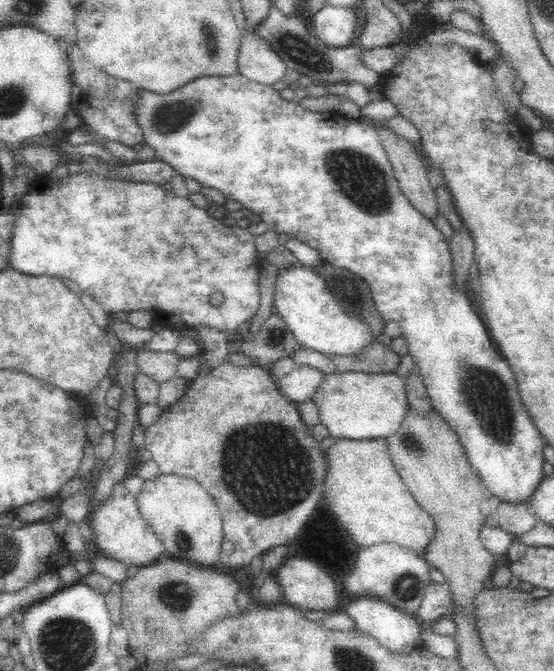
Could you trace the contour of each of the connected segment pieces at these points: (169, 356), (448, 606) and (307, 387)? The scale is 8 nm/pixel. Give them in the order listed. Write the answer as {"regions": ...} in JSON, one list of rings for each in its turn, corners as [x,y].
{"regions":[[[[140,348],[136,350],[138,372],[154,375],[160,382],[177,374],[182,357],[175,350]]],[[[431,577],[424,592],[422,610],[420,610],[417,619],[430,622],[436,617],[450,614],[453,605],[454,602],[450,588],[440,583],[440,581],[436,581],[434,577]]],[[[295,366],[288,374],[275,378],[278,391],[291,400],[310,400],[310,395],[320,386],[324,373],[309,366]]]]}

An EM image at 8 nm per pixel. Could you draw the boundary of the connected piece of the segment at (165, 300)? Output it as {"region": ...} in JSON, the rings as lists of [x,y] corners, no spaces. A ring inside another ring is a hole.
{"region":[[[80,172],[77,176],[67,176],[62,180],[51,180],[48,175],[39,175],[34,181],[28,183],[26,192],[21,196],[21,213],[16,215],[14,226],[11,230],[10,250],[7,255],[8,268],[17,270],[22,274],[32,276],[48,275],[51,277],[66,277],[76,282],[76,286],[92,297],[104,312],[112,315],[116,312],[126,311],[127,313],[135,310],[145,310],[149,312],[154,320],[162,326],[192,328],[201,322],[210,323],[230,332],[233,329],[252,318],[258,309],[260,294],[258,285],[258,270],[261,261],[256,259],[256,249],[254,237],[246,229],[237,226],[226,226],[208,215],[206,210],[198,208],[188,200],[176,196],[174,191],[163,190],[156,183],[148,182],[112,182],[111,180],[95,180],[87,174]],[[214,292],[220,292],[224,297],[219,306],[214,306],[210,302],[210,296]]]}

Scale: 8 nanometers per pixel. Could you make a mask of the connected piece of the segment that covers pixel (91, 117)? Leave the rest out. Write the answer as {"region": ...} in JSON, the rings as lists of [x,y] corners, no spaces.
{"region":[[[68,48],[68,57],[74,65],[72,80],[72,108],[92,123],[98,134],[105,139],[121,142],[129,147],[139,147],[144,143],[143,130],[134,122],[129,109],[129,102],[137,91],[132,83],[114,78],[108,73],[90,65],[78,48]]]}

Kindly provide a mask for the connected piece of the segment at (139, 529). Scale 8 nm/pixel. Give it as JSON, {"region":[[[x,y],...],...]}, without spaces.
{"region":[[[127,479],[116,483],[112,496],[89,518],[95,547],[110,557],[123,562],[127,567],[146,568],[168,555],[164,544],[156,537],[150,526],[141,517],[135,503],[134,485]]]}

